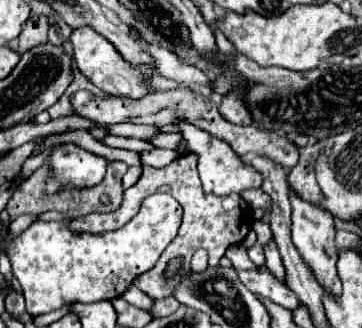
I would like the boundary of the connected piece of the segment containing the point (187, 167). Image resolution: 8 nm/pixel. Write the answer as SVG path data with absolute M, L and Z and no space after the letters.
M187 152L187 154L179 156L177 160L173 160L171 164L167 164L165 168L145 166L139 182L135 186L131 186L129 190L125 190L123 202L121 202L119 210L113 210L113 212L107 212L107 214L87 214L85 218L71 220L69 222L69 228L73 232L79 232L79 234L81 232L105 234L105 232L117 230L125 222L129 222L135 216L135 212L137 212L137 208L139 208L139 204L143 202L145 196L155 194L159 190L167 190L183 206L185 220L183 220L183 224L181 224L179 234L175 236L175 240L161 254L159 262L151 270L139 274L139 278L135 278L135 282L133 282L133 286L137 286L141 292L145 292L151 298L165 298L165 296L171 296L173 290L175 290L173 280L165 280L163 278L163 270L167 266L167 260L171 260L175 256L183 256L185 258L185 266L187 266L189 260L191 260L191 256L195 254L195 250L205 248L209 252L209 266L219 266L219 260L223 258L223 254L227 252L227 248L233 246L233 244L241 244L243 238L251 230L251 222L249 222L249 220L253 220L251 208L241 200L241 196L207 196L203 192L203 188L201 188L195 162L197 162L195 154Z

